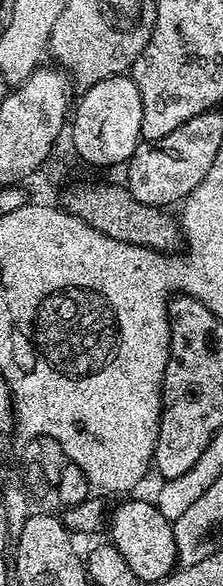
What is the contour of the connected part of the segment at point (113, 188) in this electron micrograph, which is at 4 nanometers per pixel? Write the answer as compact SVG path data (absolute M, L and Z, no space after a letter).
M123 184L120 185L72 185L68 190L64 189L62 193L62 208L73 213L78 219L82 219L90 227L94 227L94 231L102 231L102 235L106 235L110 239L118 239L122 243L134 243L141 245L147 249L153 249L159 253L175 254L176 249L181 248L182 234L177 218L172 217L171 212L165 211L163 208L155 209L146 203L138 203L138 199L134 199L130 195L130 191Z

